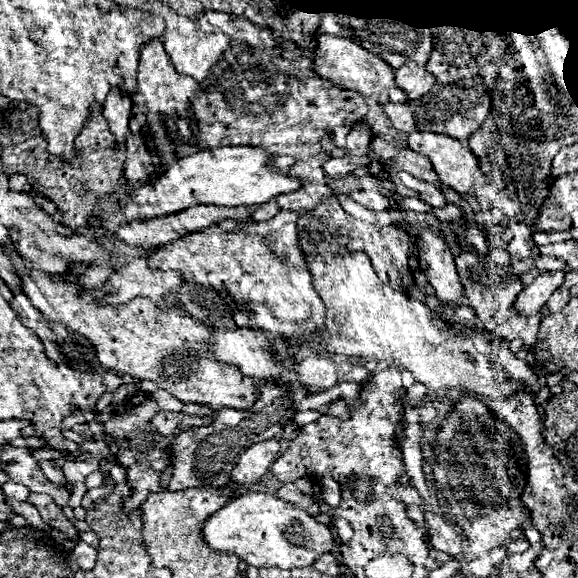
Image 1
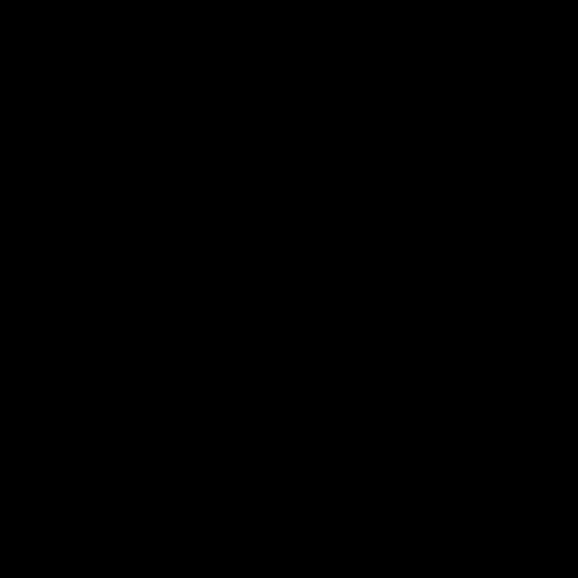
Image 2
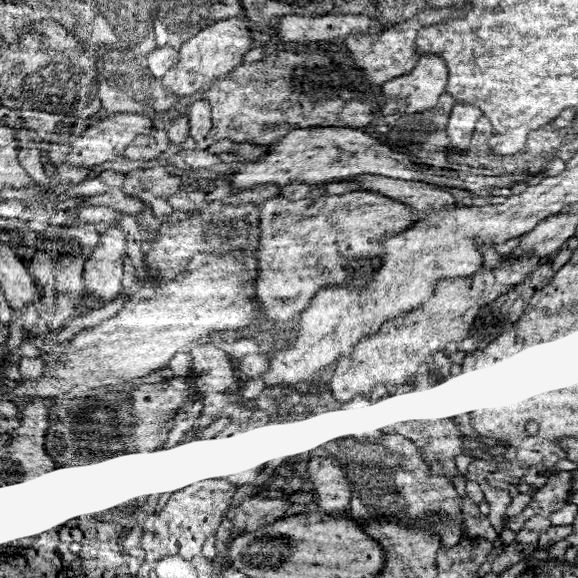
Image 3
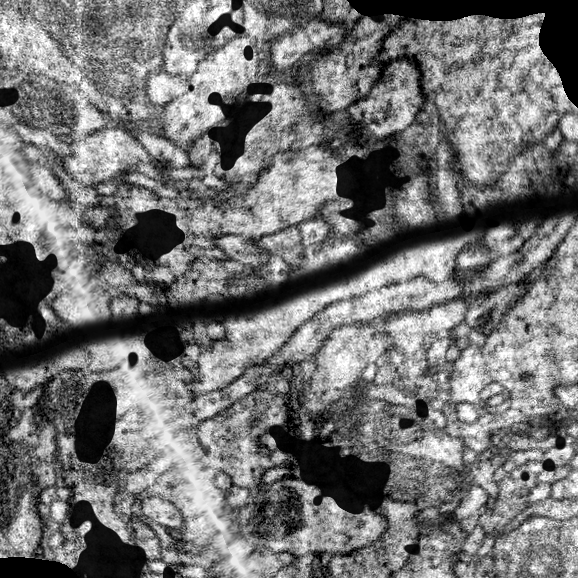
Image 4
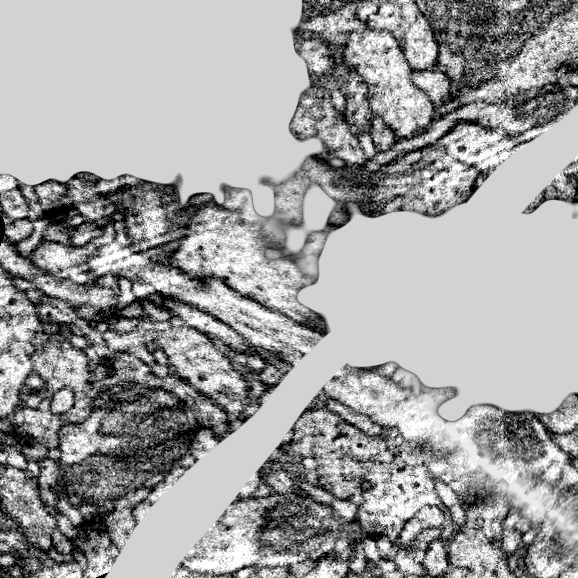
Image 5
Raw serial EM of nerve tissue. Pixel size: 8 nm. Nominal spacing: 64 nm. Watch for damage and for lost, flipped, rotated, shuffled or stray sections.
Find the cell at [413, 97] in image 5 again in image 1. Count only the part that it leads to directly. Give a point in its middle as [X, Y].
[338, 60]

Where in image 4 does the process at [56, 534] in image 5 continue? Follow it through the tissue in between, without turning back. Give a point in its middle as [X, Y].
[474, 541]

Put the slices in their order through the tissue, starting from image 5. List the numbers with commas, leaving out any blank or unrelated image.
5, 4, 3, 1

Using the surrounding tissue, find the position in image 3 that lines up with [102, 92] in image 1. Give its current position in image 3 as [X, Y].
[486, 94]

